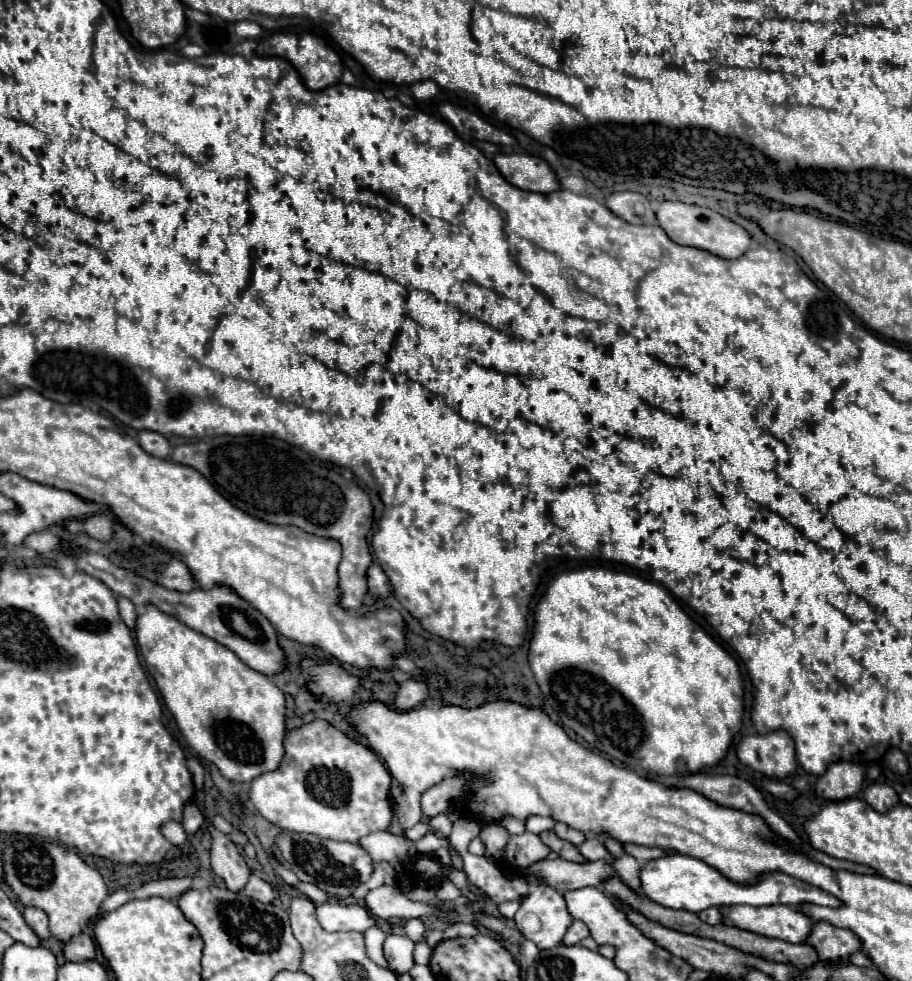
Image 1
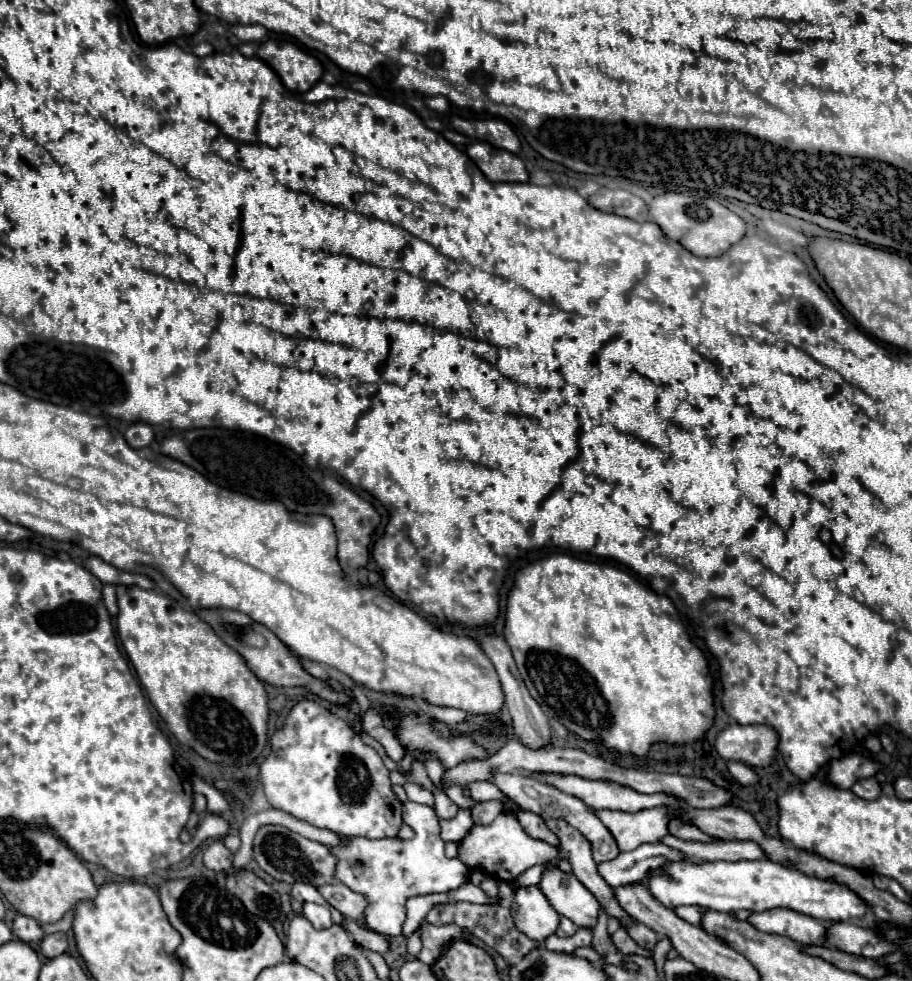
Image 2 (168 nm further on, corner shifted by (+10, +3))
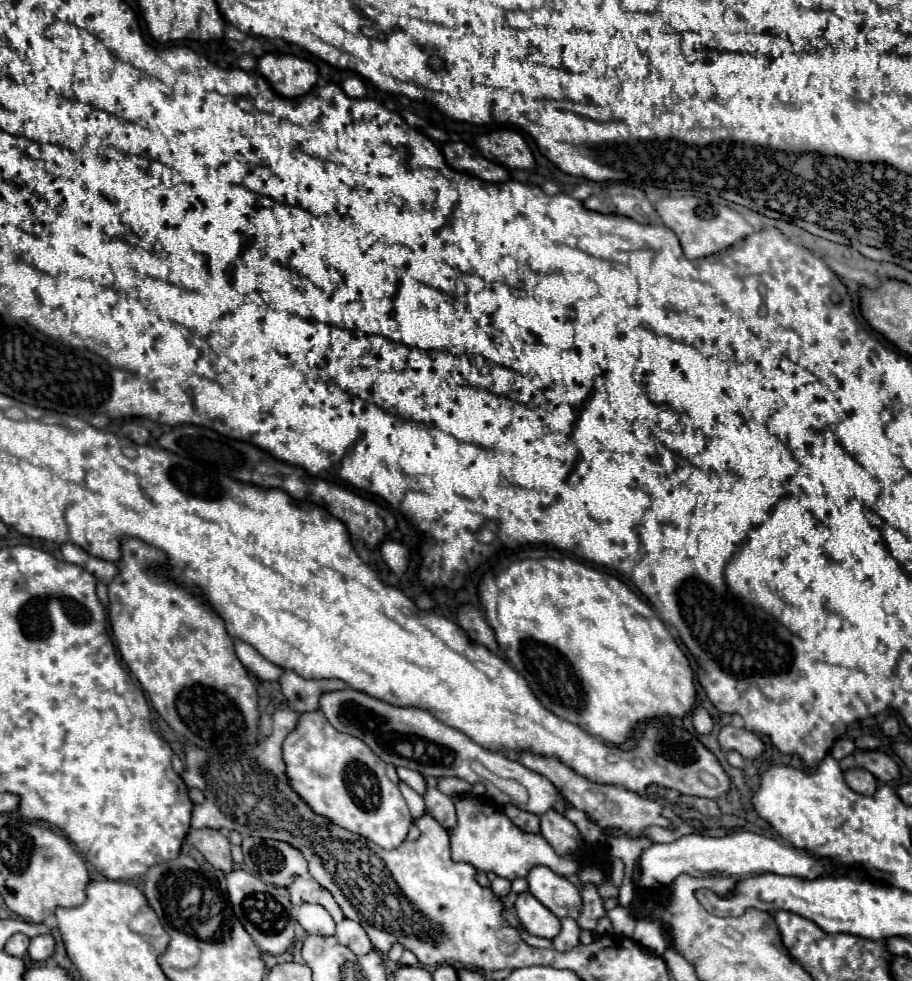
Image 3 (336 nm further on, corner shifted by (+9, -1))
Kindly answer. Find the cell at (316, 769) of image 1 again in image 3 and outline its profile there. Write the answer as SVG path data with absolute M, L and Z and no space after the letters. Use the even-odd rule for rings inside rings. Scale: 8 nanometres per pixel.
M322 710L300 714L294 732L284 740L282 760L290 786L318 816L326 816L340 828L372 840L386 850L398 848L406 840L412 816L398 786L386 776L386 762L356 736L338 732Z

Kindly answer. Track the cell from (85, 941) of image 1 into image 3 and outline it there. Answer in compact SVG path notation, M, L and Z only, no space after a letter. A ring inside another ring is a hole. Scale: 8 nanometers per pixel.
M40 934L30 940L28 954L34 962L46 962L54 956L54 938L50 934Z

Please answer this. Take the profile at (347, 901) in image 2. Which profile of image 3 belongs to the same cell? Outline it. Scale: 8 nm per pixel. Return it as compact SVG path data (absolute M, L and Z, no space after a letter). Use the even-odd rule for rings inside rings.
M298 878L292 886L290 886L290 894L292 894L292 902L298 906L302 902L310 902L310 904L320 904L324 906L332 918L336 922L340 922L344 918L342 908L338 908L334 896L330 896L330 892L326 892L326 888L322 888L314 878Z

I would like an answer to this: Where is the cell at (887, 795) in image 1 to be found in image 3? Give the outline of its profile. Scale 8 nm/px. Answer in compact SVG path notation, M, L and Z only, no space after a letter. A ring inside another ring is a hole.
M848 770L848 772L844 774L844 778L846 778L848 786L850 786L854 792L864 794L864 796L872 796L872 794L876 792L876 788L878 788L876 778L874 778L870 772L866 772L866 770Z

